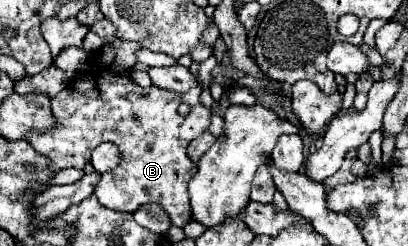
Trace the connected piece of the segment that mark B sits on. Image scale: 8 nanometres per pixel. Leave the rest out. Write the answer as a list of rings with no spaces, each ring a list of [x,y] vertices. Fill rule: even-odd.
[[[96,21],[90,31],[100,35],[106,45],[92,55],[90,69],[102,65],[110,71],[88,71],[96,87],[66,87],[52,99],[52,113],[56,113],[60,125],[48,133],[30,133],[26,141],[46,157],[52,159],[52,169],[60,171],[66,167],[82,169],[92,151],[104,143],[112,141],[122,151],[122,161],[116,169],[102,173],[98,185],[98,201],[114,211],[134,213],[142,205],[160,205],[176,227],[184,227],[192,221],[188,183],[196,173],[196,165],[186,155],[186,147],[192,139],[204,133],[210,125],[210,109],[200,105],[202,87],[196,85],[186,93],[176,93],[160,89],[156,85],[140,87],[132,81],[132,67],[138,63],[136,53],[144,49],[136,41],[122,41],[116,37],[116,27],[110,21]],[[182,103],[190,105],[188,115],[180,115],[178,107]]]

